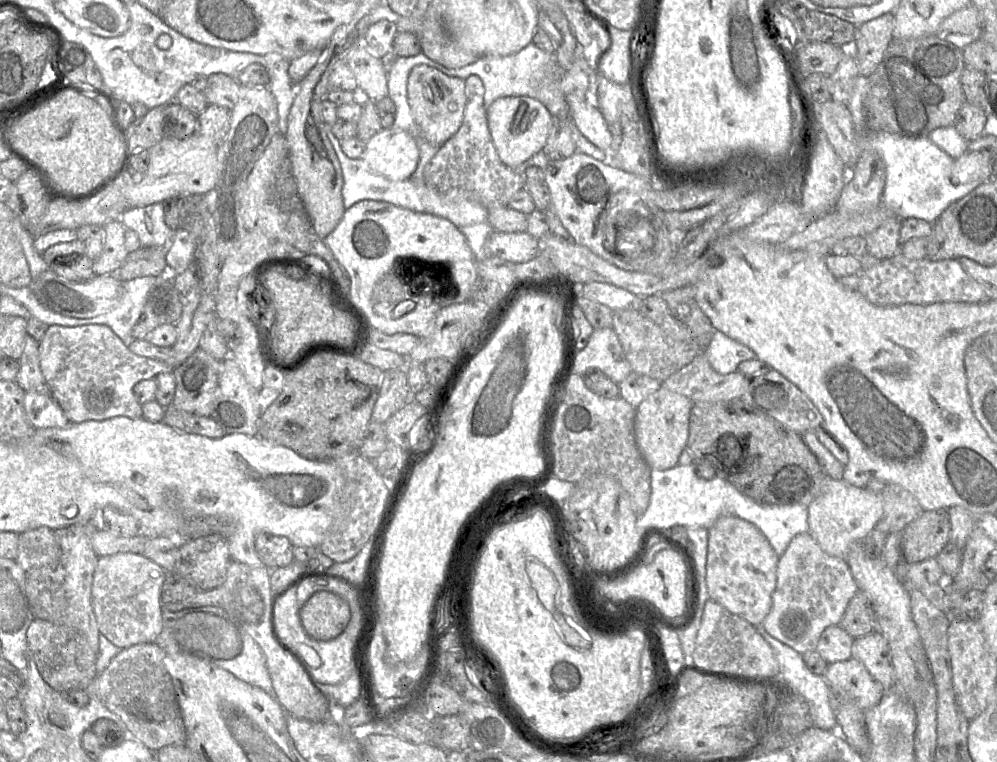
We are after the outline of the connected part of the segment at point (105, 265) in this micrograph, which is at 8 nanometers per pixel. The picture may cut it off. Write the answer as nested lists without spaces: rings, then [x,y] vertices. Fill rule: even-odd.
[[[112,219],[104,225],[104,244],[101,255],[94,260],[94,275],[107,275],[117,271],[128,256],[125,247],[126,228],[120,219]]]

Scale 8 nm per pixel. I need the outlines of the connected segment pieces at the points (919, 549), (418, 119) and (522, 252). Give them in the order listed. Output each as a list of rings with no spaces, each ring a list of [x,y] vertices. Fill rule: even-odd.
[[[947,510],[923,511],[902,530],[902,547],[909,564],[935,558],[950,541]]]
[[[417,65],[409,73],[407,79],[407,95],[411,115],[423,134],[423,137],[434,146],[441,146],[460,128],[466,106],[465,80],[448,76],[436,68]]]
[[[493,231],[489,237],[489,255],[513,264],[526,263],[539,253],[539,240],[525,232]]]

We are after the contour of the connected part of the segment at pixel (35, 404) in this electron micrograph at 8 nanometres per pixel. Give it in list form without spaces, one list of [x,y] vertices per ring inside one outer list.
[[[25,392],[24,408],[35,429],[62,428],[69,424],[69,420],[59,403],[48,393]]]

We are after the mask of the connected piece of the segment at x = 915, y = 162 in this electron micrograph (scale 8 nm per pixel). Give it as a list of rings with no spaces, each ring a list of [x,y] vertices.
[[[858,75],[846,105],[853,121],[860,156],[862,151],[875,151],[884,161],[886,183],[882,205],[901,220],[917,218],[934,224],[951,204],[968,195],[979,183],[953,185],[951,172],[954,159],[928,138],[909,139],[885,131],[870,130],[865,109],[868,90],[869,78]]]

